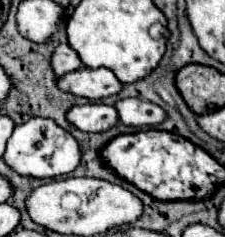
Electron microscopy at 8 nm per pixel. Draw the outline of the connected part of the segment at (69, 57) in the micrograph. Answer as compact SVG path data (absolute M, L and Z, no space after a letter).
M59 43L59 47L55 49L55 55L51 59L51 65L55 69L55 73L59 77L71 73L71 71L77 71L83 67L83 61L79 59L79 55L67 45L67 43Z

